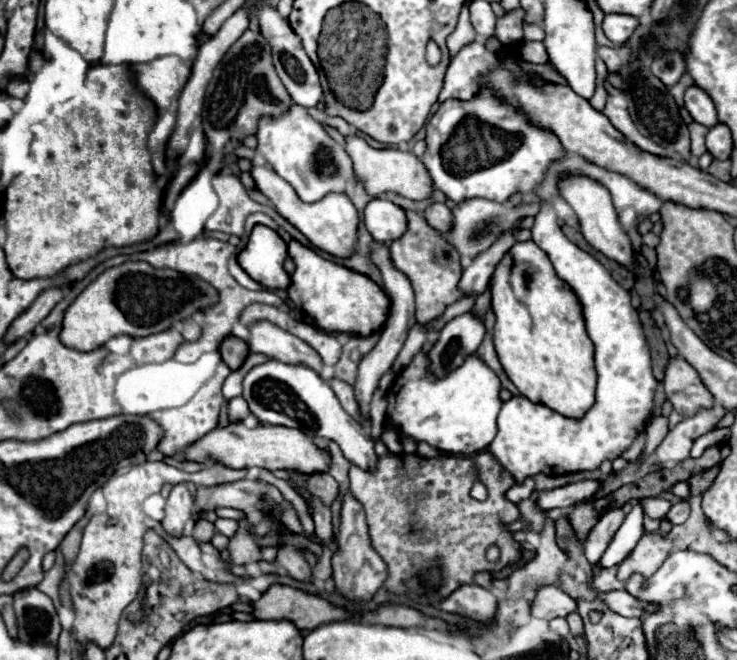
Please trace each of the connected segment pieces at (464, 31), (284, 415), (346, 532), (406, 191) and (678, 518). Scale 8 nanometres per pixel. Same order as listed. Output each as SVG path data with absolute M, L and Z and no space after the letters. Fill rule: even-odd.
M464 5L461 9L459 24L457 24L455 32L447 38L447 48L449 48L451 58L455 58L457 52L459 52L463 46L471 44L475 38L477 38L477 34L473 32L473 26L471 26L471 22L469 22L469 9L467 5Z
M267 360L259 366L253 366L243 378L241 398L249 404L249 412L259 418L261 424L277 424L287 428L297 428L311 432L311 436L323 436L335 440L345 458L359 466L365 472L377 470L377 454L373 450L373 440L353 416L349 416L329 384L309 366L303 364L285 364L279 360Z
M347 492L341 502L341 524L339 524L339 534L335 536L335 542L337 542L337 550L331 562L333 562L333 578L337 584L337 590L345 594L349 600L371 600L371 596L387 580L389 572L387 572L387 564L383 562L383 558L377 554L377 550L371 544L363 506L351 492Z
M345 136L345 152L353 160L353 172L363 182L369 196L379 196L383 192L395 192L411 200L425 200L431 196L431 180L425 172L425 166L413 152L401 152L395 148L375 150L359 136Z
M685 498L685 500L679 500L677 504L673 504L665 518L671 520L671 524L683 524L689 518L689 512L691 512L691 504L689 504L689 498Z

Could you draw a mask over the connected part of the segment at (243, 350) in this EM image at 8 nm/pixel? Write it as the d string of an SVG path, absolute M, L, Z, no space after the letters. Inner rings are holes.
M227 336L221 346L219 346L219 354L223 358L223 362L231 368L231 370L237 370L243 360L247 358L249 350L247 350L247 344L241 340L241 338L235 338L235 336Z

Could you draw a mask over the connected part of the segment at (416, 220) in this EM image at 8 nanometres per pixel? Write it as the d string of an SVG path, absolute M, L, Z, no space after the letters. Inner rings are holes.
M407 210L407 230L401 238L391 244L391 256L395 266L411 280L415 290L415 304L417 304L417 322L427 324L433 318L441 316L443 310L461 298L457 282L461 278L461 264L457 252L441 240L441 234L433 228L427 228L425 220L413 210Z

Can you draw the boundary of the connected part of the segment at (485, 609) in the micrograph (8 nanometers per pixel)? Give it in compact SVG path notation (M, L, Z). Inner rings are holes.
M463 584L453 594L439 602L439 608L455 614L469 616L479 622L489 622L493 618L493 608L497 606L497 598L477 584Z

